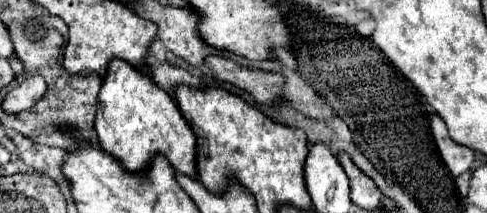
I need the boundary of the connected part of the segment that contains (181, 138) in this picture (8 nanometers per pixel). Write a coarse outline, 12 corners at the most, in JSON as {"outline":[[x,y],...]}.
{"outline":[[121,58],[97,96],[101,148],[131,172],[163,154],[195,176],[175,100]]}

